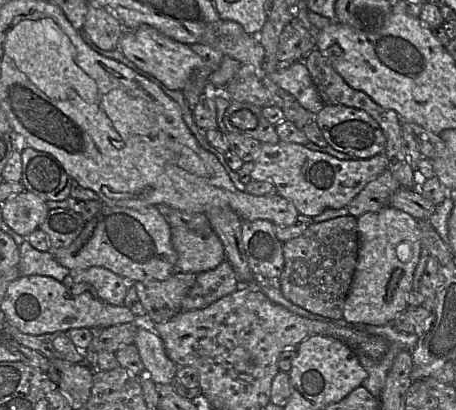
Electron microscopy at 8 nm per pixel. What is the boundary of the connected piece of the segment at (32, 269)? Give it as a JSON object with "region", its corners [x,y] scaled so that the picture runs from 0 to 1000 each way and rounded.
{"region":[[[53,588],[44,600],[44,673],[90,671],[110,673],[129,688],[154,668],[154,656],[136,649],[112,612],[86,612]]]}

